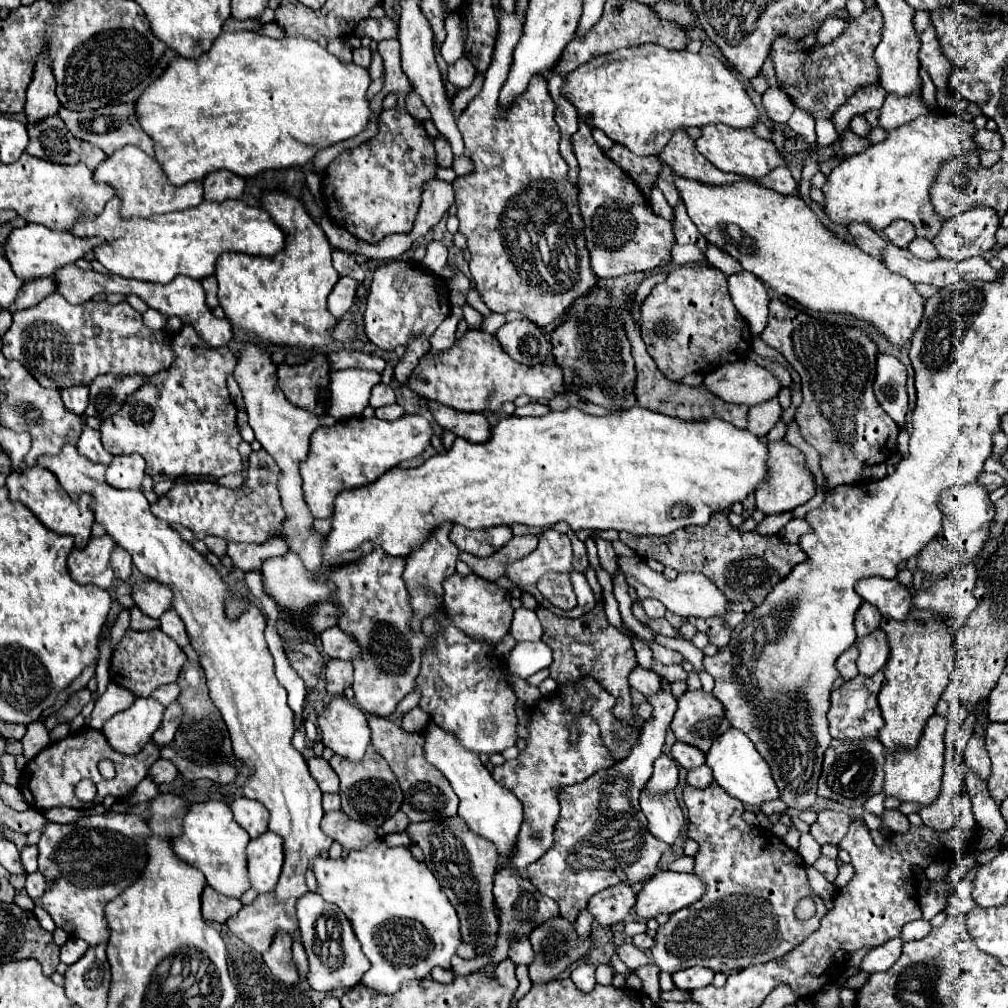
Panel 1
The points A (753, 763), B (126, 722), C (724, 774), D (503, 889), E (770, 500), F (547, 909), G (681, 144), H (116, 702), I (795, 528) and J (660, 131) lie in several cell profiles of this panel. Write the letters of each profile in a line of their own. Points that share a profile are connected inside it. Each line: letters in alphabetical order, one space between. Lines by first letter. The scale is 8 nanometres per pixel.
A C
B
D F
E
G
H
I
J

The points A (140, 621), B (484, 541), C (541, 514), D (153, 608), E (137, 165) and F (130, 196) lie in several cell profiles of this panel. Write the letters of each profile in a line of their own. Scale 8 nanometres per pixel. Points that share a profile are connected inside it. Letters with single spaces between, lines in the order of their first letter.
A
B
C
D
E F

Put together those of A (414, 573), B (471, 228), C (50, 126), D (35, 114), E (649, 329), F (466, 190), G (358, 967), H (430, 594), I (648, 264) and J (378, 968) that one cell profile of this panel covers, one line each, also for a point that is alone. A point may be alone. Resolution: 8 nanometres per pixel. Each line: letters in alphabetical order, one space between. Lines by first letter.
A H
B F
C
D
E
G
I
J

